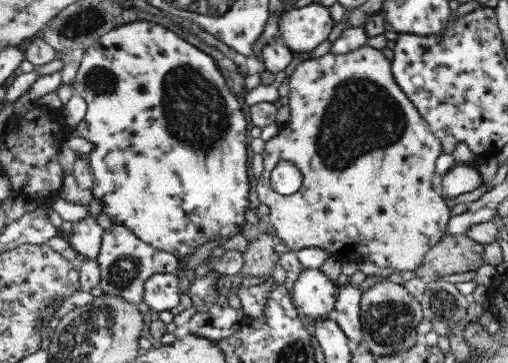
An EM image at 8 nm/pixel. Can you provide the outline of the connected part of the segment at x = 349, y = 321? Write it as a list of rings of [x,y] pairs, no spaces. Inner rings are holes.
[[[344,283],[339,290],[339,301],[336,304],[336,311],[331,316],[332,319],[342,326],[347,336],[358,342],[360,346],[365,345],[364,321],[362,321],[365,290],[362,285]]]

